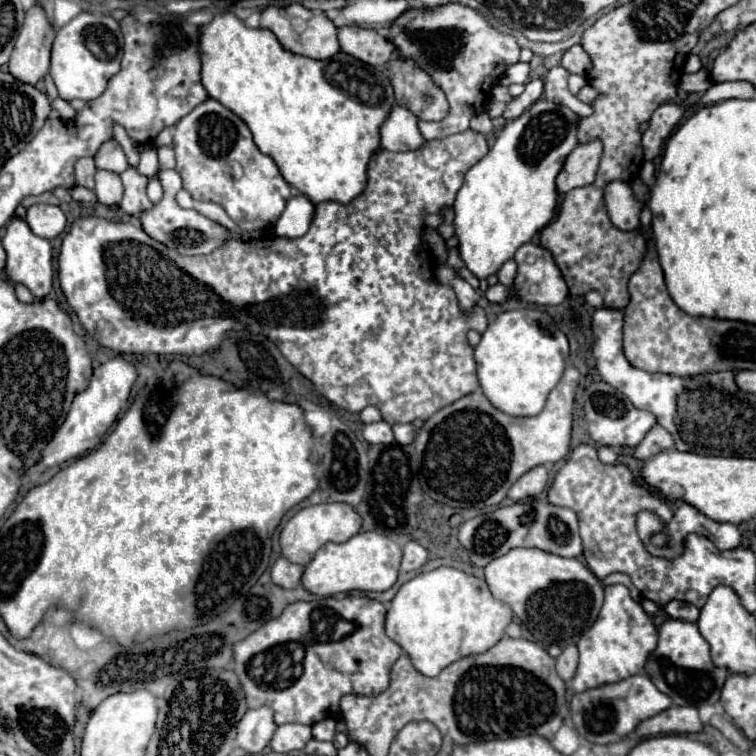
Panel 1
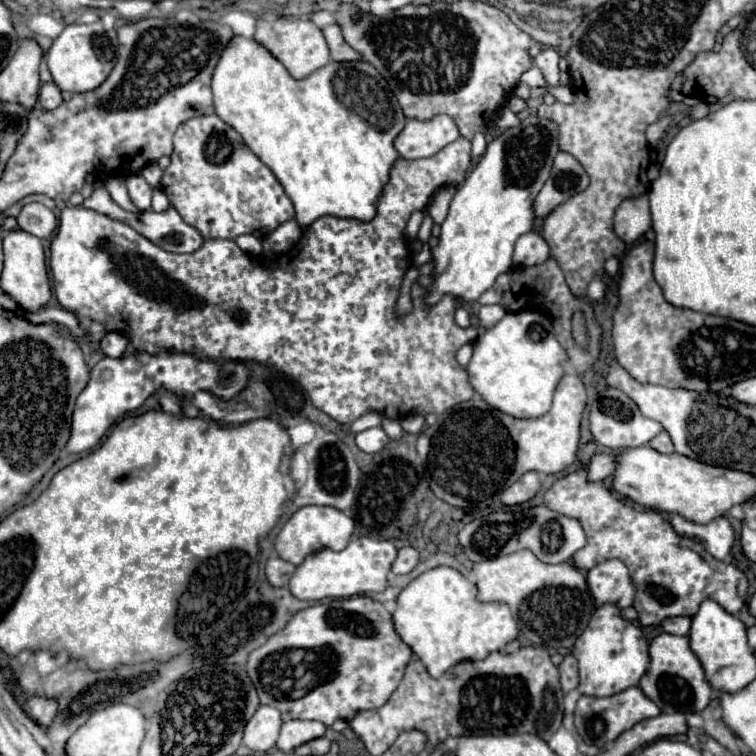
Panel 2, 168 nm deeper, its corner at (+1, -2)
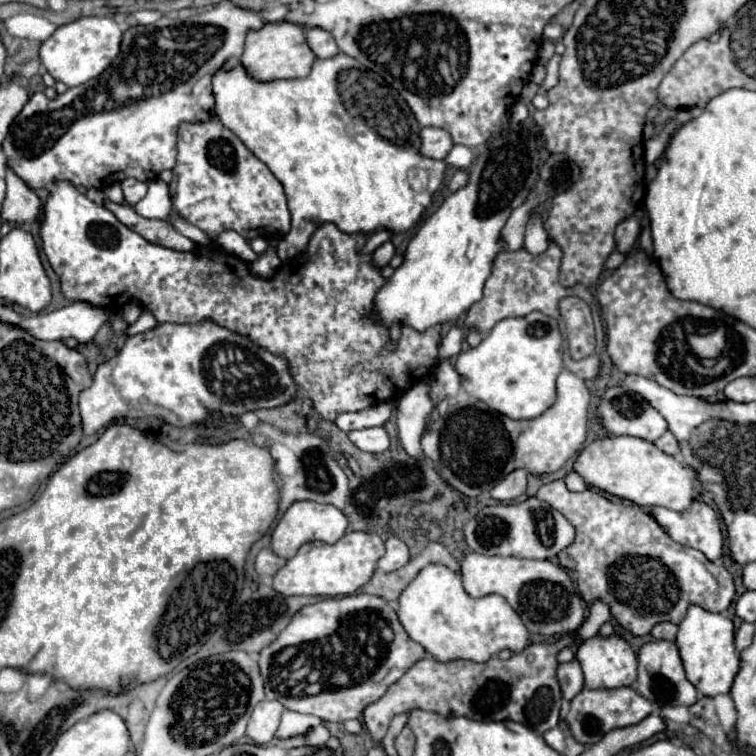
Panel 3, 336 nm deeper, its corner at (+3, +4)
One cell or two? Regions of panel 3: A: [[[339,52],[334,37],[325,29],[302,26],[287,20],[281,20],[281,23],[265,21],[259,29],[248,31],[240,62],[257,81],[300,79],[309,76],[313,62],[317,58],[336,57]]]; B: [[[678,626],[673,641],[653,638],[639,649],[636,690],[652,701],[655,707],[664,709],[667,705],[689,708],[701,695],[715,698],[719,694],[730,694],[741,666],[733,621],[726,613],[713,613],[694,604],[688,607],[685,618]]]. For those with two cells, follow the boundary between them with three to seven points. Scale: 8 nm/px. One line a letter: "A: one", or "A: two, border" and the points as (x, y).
A: two, border (304, 26), (303, 35), (306, 43), (318, 57)
B: two, border (674, 640), (682, 661), (685, 676), (701, 694)

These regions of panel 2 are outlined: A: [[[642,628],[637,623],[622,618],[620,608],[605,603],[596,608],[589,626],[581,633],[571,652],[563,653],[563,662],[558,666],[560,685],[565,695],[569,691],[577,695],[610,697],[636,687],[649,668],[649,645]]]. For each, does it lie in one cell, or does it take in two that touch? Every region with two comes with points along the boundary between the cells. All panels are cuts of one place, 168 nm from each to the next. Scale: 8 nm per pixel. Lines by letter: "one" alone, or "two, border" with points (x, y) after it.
A: two, border (569, 652), (577, 661), (579, 682), (576, 691)

